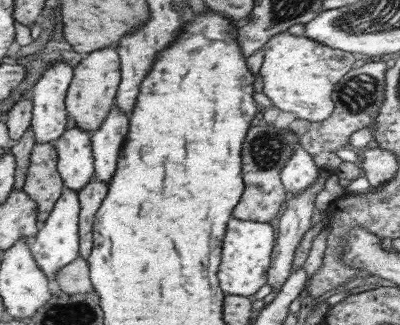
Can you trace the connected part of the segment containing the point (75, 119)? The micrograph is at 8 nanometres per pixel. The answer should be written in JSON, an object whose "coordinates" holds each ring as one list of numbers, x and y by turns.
{"coordinates":[[98,49,84,54,73,67,72,80,65,94,64,104,68,122,89,134,96,131,96,127,100,127,110,109,115,107,120,79,119,57,116,51]]}

